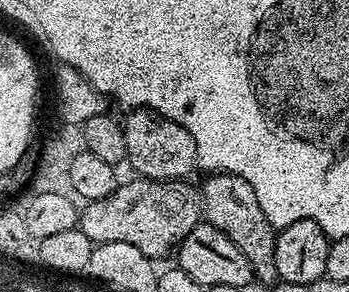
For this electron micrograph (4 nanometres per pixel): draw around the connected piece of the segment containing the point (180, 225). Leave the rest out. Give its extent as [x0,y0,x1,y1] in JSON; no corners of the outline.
[80,177,203,259]

